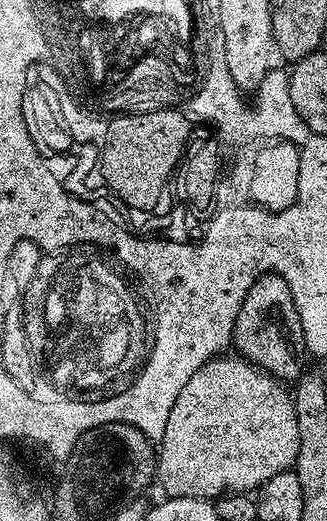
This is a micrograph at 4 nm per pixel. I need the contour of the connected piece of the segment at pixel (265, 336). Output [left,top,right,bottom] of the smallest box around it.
[232,272,306,382]

